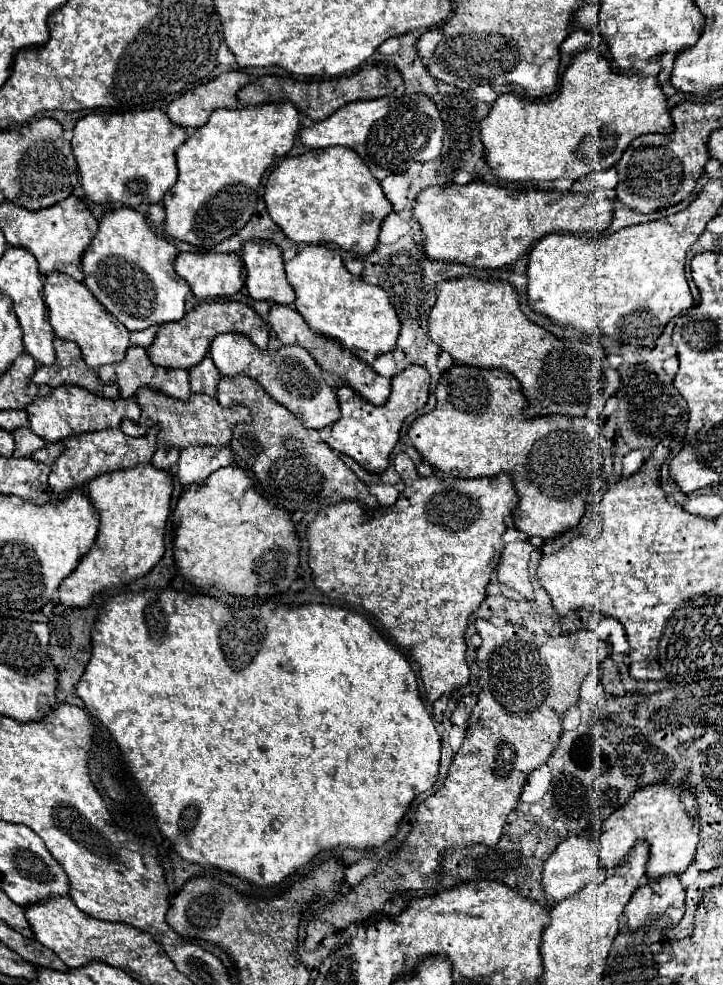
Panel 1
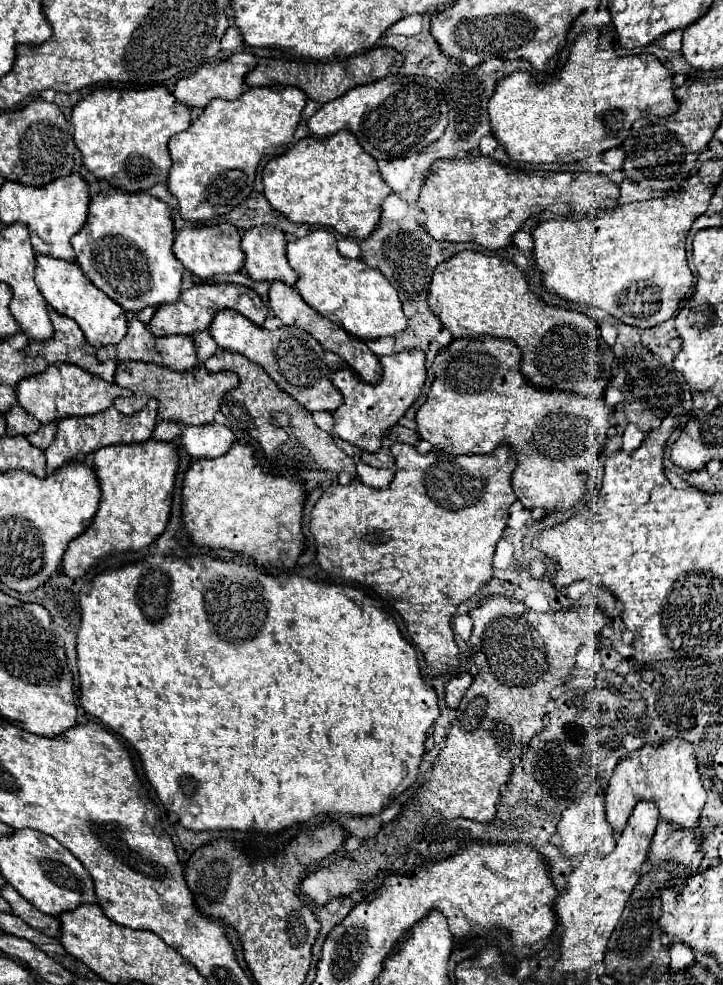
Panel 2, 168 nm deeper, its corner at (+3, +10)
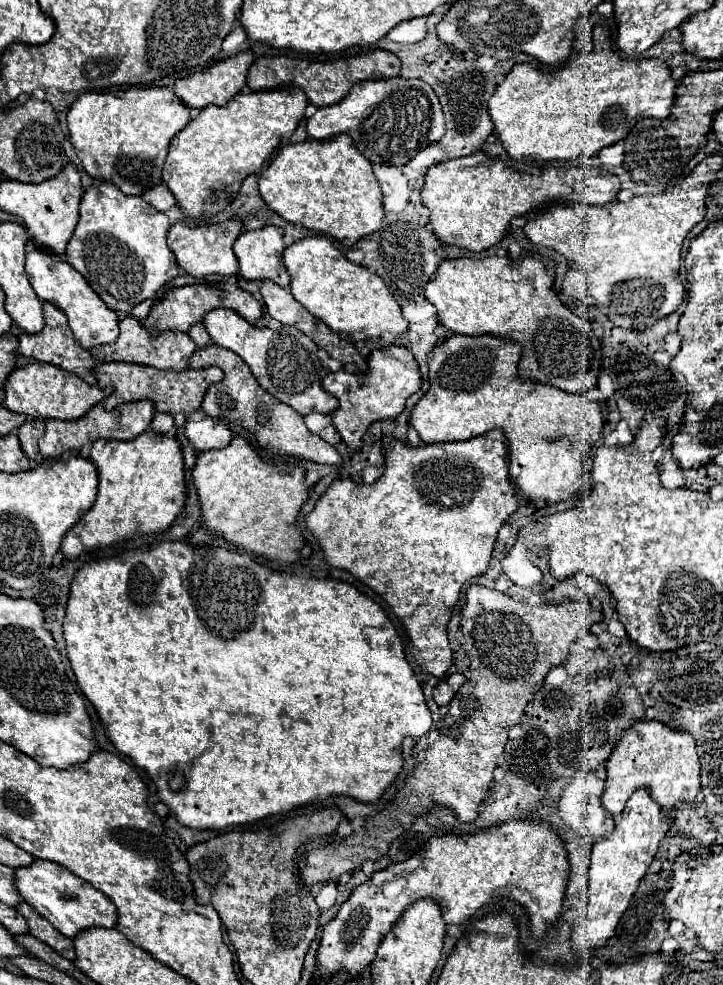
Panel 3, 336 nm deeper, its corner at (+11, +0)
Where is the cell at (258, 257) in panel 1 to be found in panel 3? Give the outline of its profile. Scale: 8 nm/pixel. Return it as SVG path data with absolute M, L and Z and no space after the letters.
M264 227L258 231L244 231L236 243L234 253L240 261L240 275L246 281L274 281L280 287L290 285L288 271L282 263L282 229Z

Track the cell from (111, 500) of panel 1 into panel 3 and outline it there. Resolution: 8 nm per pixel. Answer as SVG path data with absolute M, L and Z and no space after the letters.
M146 431L132 441L96 441L90 461L98 469L100 487L92 509L62 539L64 559L78 559L84 551L118 545L144 535L158 535L170 527L186 499L184 461L180 443L168 435Z

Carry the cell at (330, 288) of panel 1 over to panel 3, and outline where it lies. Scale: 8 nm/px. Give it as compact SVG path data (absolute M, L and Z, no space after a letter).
M306 237L286 247L284 265L292 281L290 287L294 299L300 301L316 319L326 323L340 339L366 341L382 337L382 333L406 333L408 323L384 281L366 267L348 261L328 237Z

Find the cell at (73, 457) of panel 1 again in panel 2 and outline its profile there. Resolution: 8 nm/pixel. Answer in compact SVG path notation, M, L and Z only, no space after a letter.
M152 399L144 405L142 411L134 413L134 415L124 415L124 413L118 413L114 407L108 407L106 411L102 413L96 413L96 415L86 415L86 417L68 417L68 419L60 419L58 421L58 431L54 435L54 441L52 445L44 451L46 453L46 461L48 461L48 467L46 471L52 473L56 471L58 467L62 467L64 463L70 463L70 461L80 461L84 459L88 453L104 447L104 445L116 445L116 443L142 443L146 439L152 437L152 431L156 427L156 421L158 421L158 401Z

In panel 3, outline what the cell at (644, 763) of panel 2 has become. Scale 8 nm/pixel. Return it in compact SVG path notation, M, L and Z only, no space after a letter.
M636 721L630 729L622 733L622 737L616 741L614 753L606 763L606 789L602 795L602 807L612 815L618 817L630 799L632 793L638 789L648 789L650 797L666 811L676 811L682 803L696 803L696 795L700 791L700 763L696 755L694 739L682 731L672 731L670 727L658 723L658 721Z

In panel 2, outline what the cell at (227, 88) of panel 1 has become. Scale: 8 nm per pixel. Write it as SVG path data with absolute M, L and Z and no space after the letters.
M240 51L230 55L228 59L222 59L218 63L206 63L200 69L196 69L192 75L182 77L176 83L174 95L178 97L180 103L186 103L190 107L206 107L212 99L238 99L244 91L244 77L256 67L256 57L248 51Z

